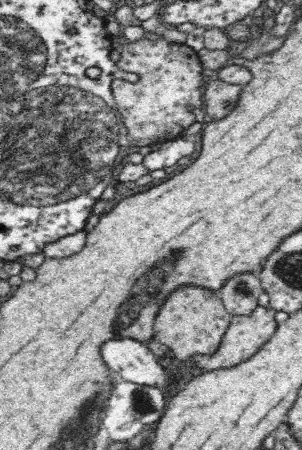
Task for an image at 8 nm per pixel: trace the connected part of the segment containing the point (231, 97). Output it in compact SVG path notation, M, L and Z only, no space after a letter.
M205 77L204 113L207 120L219 120L226 117L240 101L243 86L226 83L220 79Z

